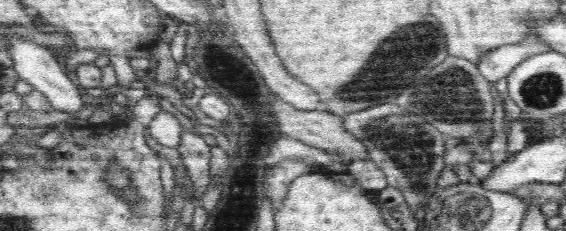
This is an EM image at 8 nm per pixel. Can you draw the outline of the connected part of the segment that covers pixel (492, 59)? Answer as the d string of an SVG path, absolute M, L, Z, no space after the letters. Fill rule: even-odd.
M526 37L522 42L506 44L496 50L492 49L492 52L484 52L478 58L480 62L477 68L480 68L482 77L493 87L502 78L507 78L527 58L548 51L550 47L546 43L538 41L536 37Z

